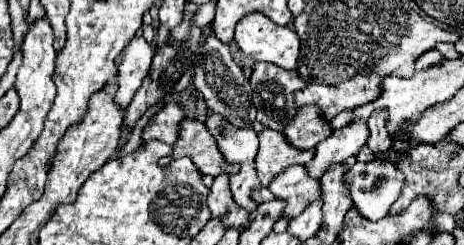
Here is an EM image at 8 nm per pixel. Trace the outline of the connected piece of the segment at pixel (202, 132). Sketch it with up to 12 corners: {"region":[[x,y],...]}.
{"region":[[185,118],[173,158],[189,156],[201,174],[239,172],[199,120]]}

